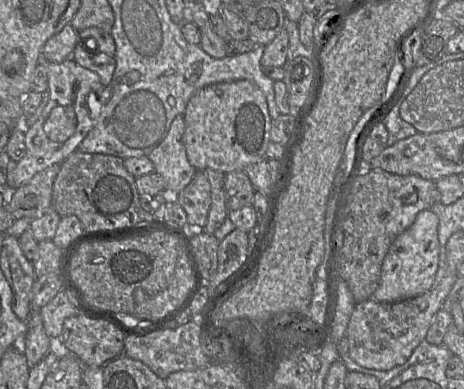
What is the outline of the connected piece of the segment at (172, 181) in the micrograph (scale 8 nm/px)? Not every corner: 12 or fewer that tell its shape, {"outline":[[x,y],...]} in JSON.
{"outline":[[184,115],[172,121],[164,140],[147,156],[178,195],[197,171],[183,142]]}

